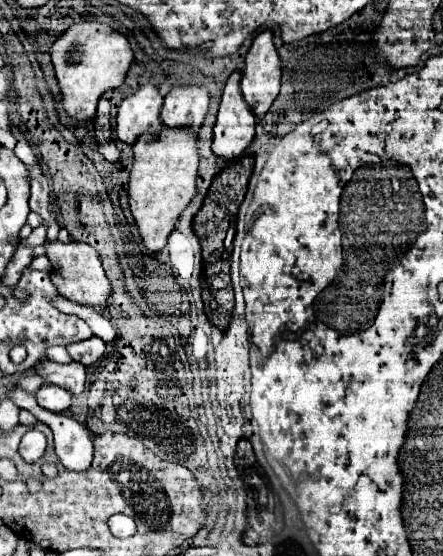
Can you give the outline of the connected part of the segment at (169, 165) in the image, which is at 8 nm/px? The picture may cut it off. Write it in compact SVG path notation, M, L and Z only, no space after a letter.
M163 129L157 135L143 133L133 145L133 167L129 173L129 209L143 239L143 245L155 253L161 251L167 243L169 233L175 229L175 223L183 209L195 195L195 177L199 155L195 149L197 137L187 133L187 129Z

